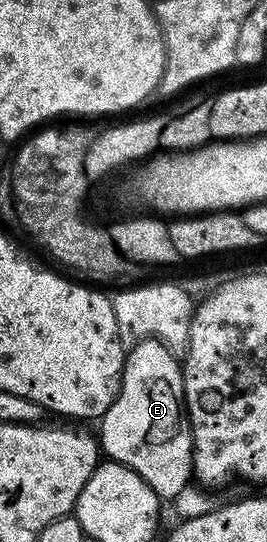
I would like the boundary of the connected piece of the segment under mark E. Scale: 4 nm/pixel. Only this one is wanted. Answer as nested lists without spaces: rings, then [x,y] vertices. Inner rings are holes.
[[[145,338],[128,347],[125,368],[121,372],[121,391],[117,399],[99,419],[99,446],[106,459],[123,463],[147,481],[148,486],[163,500],[179,495],[192,479],[193,433],[185,412],[185,389],[181,379],[182,363],[173,359],[174,351],[158,338]]]

